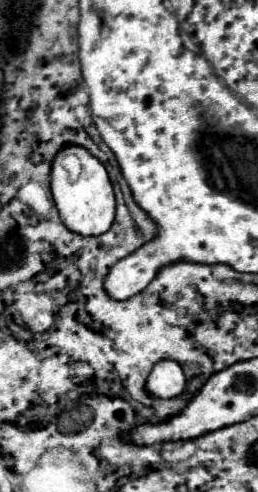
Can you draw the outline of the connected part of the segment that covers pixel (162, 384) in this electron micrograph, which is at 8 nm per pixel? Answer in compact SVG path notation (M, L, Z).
M170 359L156 363L146 379L146 393L150 397L172 399L178 397L184 391L184 387L186 387L186 377L182 373L182 367Z

